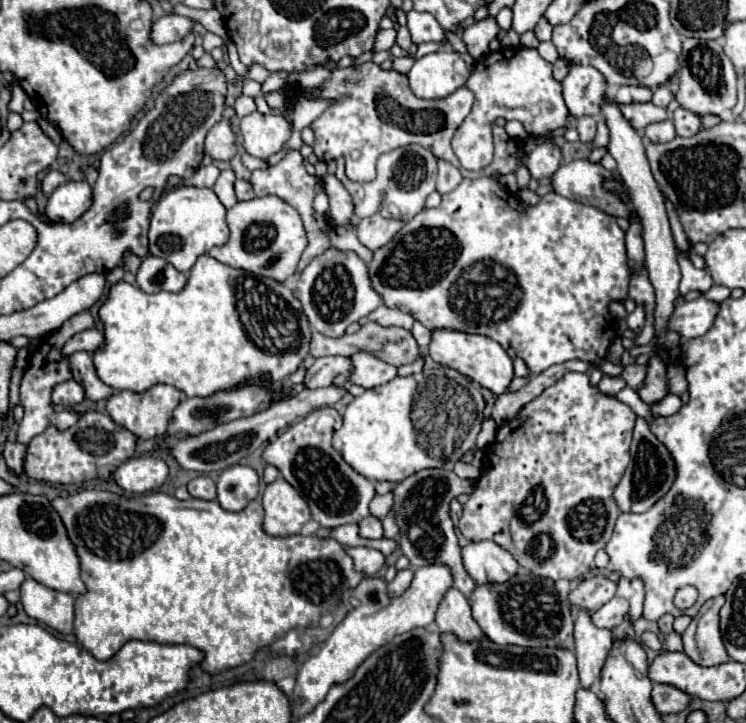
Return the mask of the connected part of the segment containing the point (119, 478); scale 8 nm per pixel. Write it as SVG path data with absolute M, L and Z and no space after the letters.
M133 457L113 473L117 485L127 493L147 493L161 487L167 479L167 465L161 457Z

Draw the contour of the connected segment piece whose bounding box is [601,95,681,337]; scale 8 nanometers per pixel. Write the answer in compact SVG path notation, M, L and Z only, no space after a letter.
M605 97L603 105L601 105L601 113L605 117L605 123L609 127L609 153L613 155L613 159L617 161L617 173L621 175L623 183L629 189L629 197L635 205L637 217L641 221L643 227L643 241L645 241L645 267L647 267L647 277L655 289L655 311L653 311L653 327L655 327L655 337L665 335L669 329L669 319L677 307L679 301L679 281L681 281L681 269L679 269L679 261L677 261L677 249L673 243L673 235L671 235L671 227L669 227L669 217L667 217L667 209L665 209L665 201L663 195L651 175L647 157L645 157L645 147L643 147L643 139L639 135L639 131L635 131L631 127L631 123L627 123L627 119L621 115L619 111L619 103L613 97Z

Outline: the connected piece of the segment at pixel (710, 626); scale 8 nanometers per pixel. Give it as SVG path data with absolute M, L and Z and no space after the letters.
M715 597L711 607L705 613L693 617L691 625L681 635L685 643L685 653L703 667L729 661L719 633L719 609L723 607L723 603L723 597Z

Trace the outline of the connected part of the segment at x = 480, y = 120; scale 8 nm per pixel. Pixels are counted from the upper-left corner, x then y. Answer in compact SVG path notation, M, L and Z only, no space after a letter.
M517 47L517 49L499 49L485 55L473 67L473 73L467 81L467 89L475 93L475 103L467 119L457 127L451 145L461 161L461 167L469 171L481 171L491 163L491 123L497 117L517 119L523 123L529 137L543 137L559 127L567 125L569 111L561 97L561 83L551 75L553 65L547 63L537 49Z

